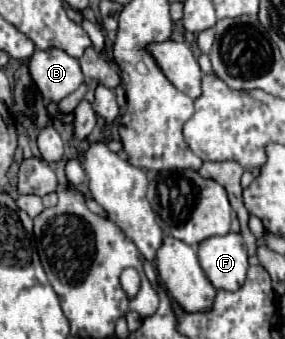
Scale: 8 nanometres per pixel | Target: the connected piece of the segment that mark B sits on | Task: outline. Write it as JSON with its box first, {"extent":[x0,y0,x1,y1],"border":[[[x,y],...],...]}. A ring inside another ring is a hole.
{"extent":[27,50,83,102],"border":[[[35,50],[27,64],[35,86],[47,102],[59,102],[83,84],[79,60],[63,50]]]}

